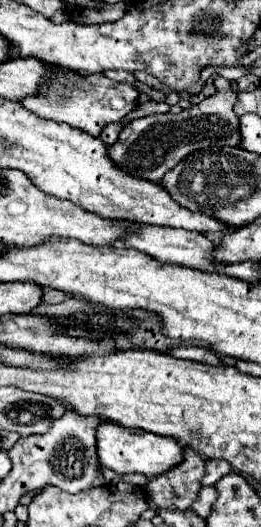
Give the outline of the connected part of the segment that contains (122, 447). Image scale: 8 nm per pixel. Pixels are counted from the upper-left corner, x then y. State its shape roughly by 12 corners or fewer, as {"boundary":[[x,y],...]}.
{"boundary":[[115,422],[97,426],[103,468],[147,478],[175,468],[183,446]]}

